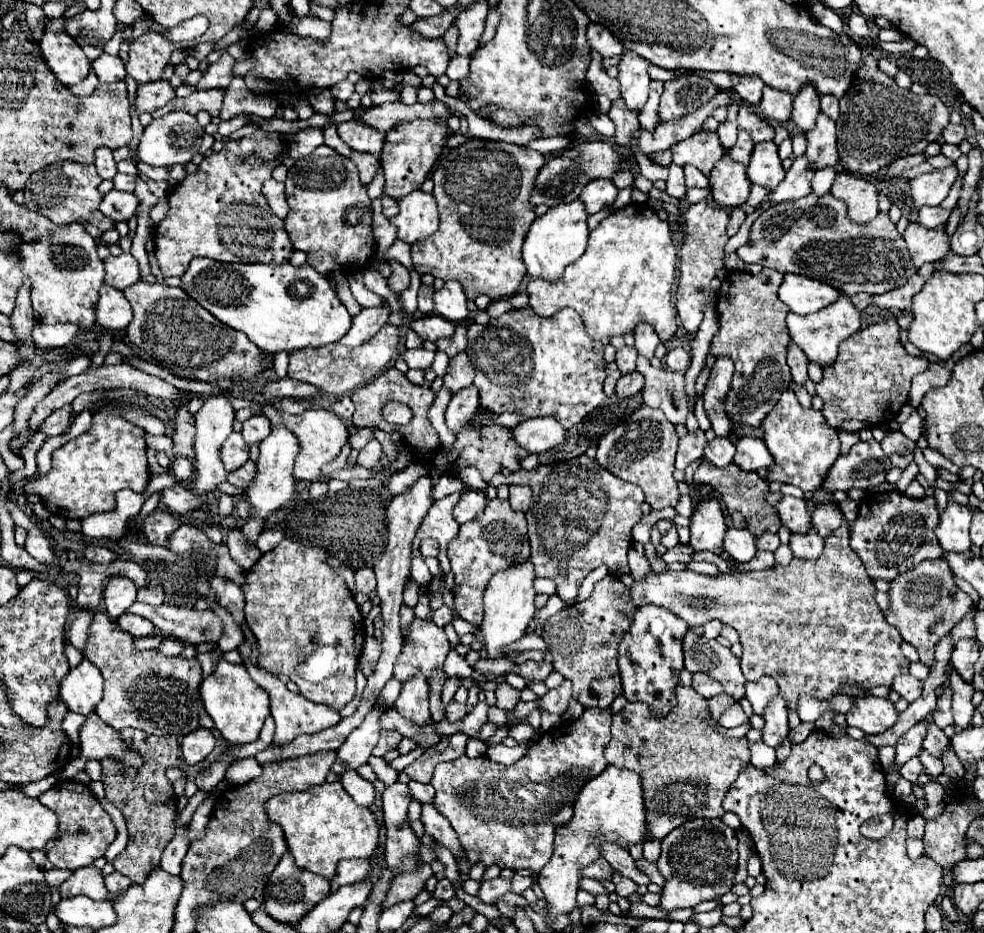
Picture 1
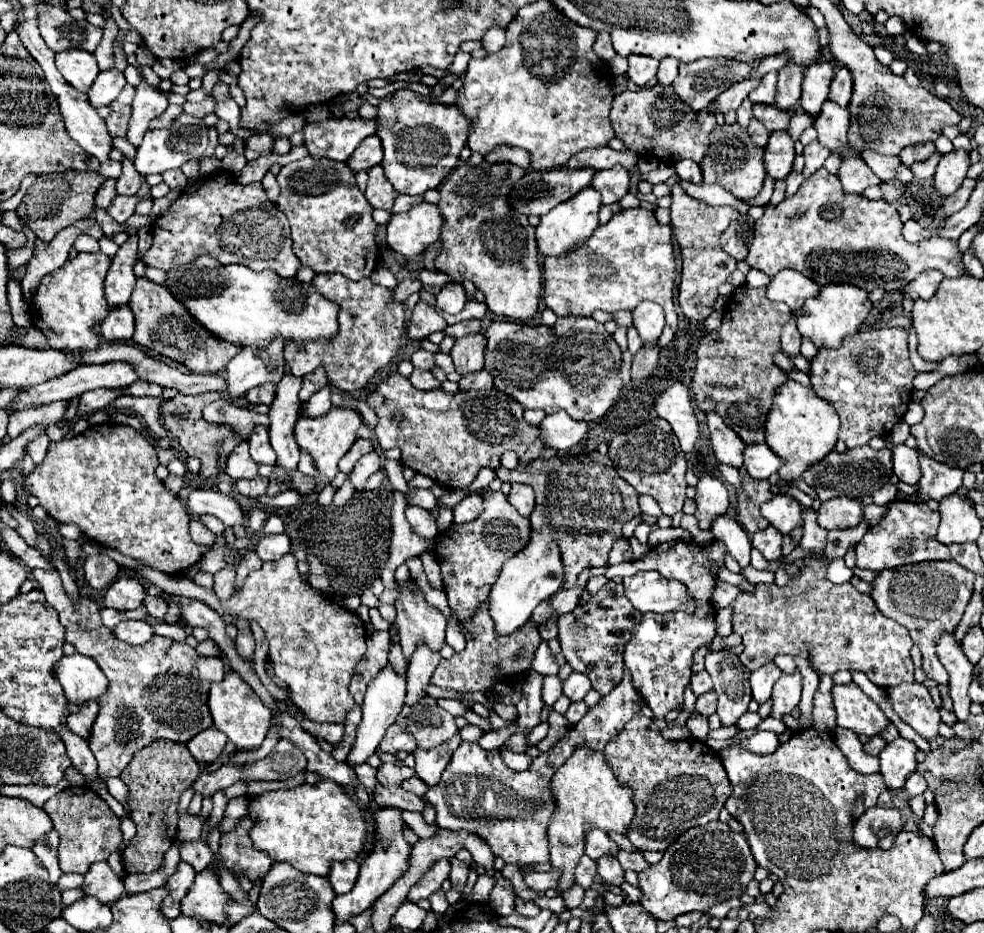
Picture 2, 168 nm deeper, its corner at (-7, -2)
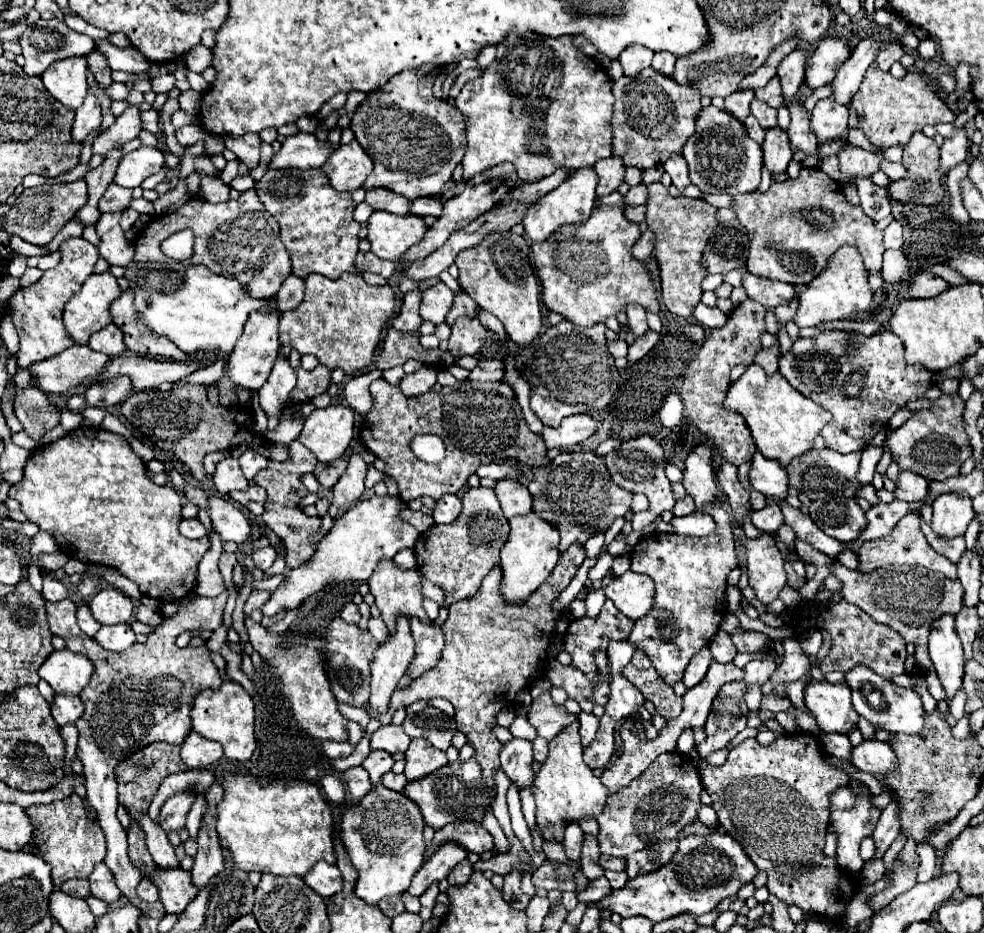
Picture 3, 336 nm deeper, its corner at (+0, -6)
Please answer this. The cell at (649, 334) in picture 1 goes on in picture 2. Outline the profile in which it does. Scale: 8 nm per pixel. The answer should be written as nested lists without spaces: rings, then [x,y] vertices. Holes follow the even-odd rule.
[[[641,302],[633,310],[633,326],[639,330],[643,342],[657,342],[665,326],[663,308],[653,302]]]

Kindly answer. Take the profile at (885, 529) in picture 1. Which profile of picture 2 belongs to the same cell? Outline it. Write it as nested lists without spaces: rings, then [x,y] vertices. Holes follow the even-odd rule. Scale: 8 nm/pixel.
[[[895,500],[889,504],[889,512],[885,520],[873,526],[863,536],[863,540],[855,546],[857,566],[873,572],[881,572],[885,568],[895,568],[923,560],[951,560],[949,548],[945,544],[937,544],[935,538],[937,526],[939,526],[939,512],[931,510],[927,504]]]

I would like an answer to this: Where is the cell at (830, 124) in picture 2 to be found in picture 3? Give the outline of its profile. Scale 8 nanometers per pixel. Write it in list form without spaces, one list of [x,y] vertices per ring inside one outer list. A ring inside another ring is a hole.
[[[832,96],[818,100],[810,116],[810,128],[820,144],[844,138],[848,130],[848,106],[838,104]]]

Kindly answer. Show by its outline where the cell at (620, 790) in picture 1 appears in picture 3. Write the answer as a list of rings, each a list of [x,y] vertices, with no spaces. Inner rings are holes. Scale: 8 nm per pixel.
[[[576,720],[550,742],[548,758],[538,770],[538,776],[532,786],[536,798],[538,830],[548,842],[554,840],[562,844],[562,836],[568,824],[580,822],[582,818],[598,818],[602,814],[602,808],[606,808],[608,788],[600,782],[600,778],[592,772],[592,768],[588,768],[588,764],[582,758],[582,742],[578,726],[580,724]]]

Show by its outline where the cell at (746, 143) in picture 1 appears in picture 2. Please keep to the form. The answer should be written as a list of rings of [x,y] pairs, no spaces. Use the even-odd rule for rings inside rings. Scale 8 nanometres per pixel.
[[[757,118],[751,120],[751,124],[747,126],[747,132],[749,132],[751,140],[753,140],[757,146],[765,146],[767,140],[769,140],[769,132],[767,132],[767,128],[765,128],[763,122],[757,120]]]

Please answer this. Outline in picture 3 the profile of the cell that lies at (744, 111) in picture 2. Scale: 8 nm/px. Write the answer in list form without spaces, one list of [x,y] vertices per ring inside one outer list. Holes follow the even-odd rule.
[[[754,90],[734,92],[726,98],[726,110],[742,122],[750,114],[750,102],[752,100],[754,100]]]

